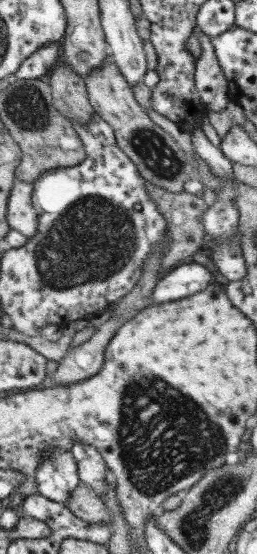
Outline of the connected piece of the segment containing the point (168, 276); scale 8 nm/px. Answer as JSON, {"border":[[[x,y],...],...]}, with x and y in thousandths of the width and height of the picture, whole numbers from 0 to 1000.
{"border":[[[732,475],[669,486],[661,493],[630,493],[615,500],[615,511],[591,522],[591,551],[685,543],[732,532],[755,532],[770,525],[794,525],[825,511],[817,493],[770,478],[770,475]]]}

